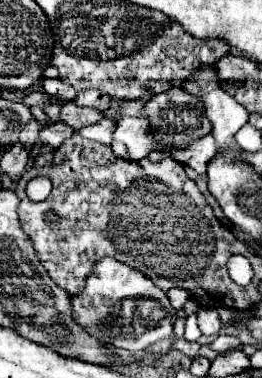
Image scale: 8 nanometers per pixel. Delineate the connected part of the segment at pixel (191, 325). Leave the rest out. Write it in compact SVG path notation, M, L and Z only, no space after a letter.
M192 314L186 317L186 333L184 333L184 339L188 341L198 341L202 335L200 335L200 329L198 329L197 315Z

